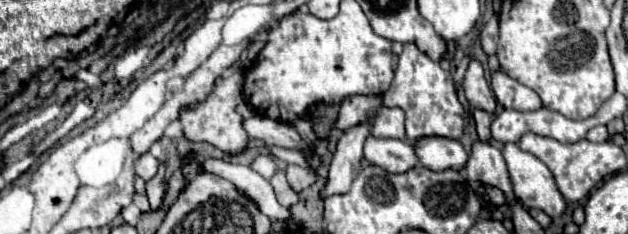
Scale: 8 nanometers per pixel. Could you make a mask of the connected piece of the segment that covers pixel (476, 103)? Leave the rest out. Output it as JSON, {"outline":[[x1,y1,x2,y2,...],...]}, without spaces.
{"outline":[[471,56,469,60,469,66,467,66,467,72,465,72,465,80,463,80,463,90,465,90,465,96,467,96,467,102,473,106,473,108,481,108,489,114,495,112,495,94,485,78,485,70,483,70,483,64]]}

